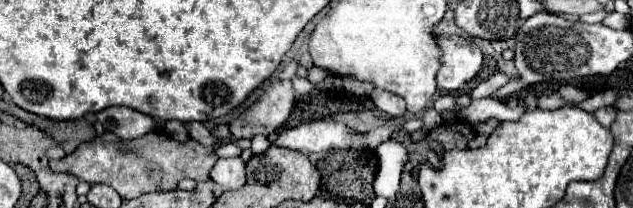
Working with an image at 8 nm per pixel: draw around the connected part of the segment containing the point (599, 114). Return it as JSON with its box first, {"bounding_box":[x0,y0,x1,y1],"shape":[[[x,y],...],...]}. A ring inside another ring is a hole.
{"bounding_box":[593,106,617,126],"shape":[[[605,106],[605,108],[599,108],[599,110],[595,110],[593,112],[593,116],[595,118],[599,118],[599,122],[603,124],[603,126],[611,126],[611,122],[615,120],[615,114],[617,114],[617,108],[615,106]]]}

